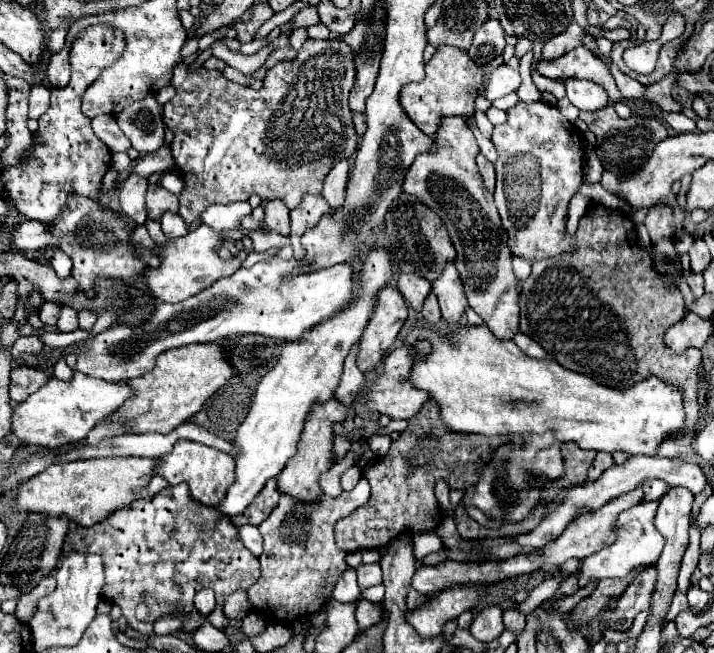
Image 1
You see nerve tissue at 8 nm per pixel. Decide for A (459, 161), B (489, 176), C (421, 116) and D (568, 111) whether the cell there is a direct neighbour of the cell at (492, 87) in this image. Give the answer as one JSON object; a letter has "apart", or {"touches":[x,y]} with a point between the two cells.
{"A":"apart","B":"apart","C":{"touches":[474,89]},"D":"apart"}

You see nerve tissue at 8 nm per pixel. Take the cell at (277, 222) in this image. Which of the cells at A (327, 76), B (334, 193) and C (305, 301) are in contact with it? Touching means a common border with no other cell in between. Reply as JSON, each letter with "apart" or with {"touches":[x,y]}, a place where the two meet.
{"A":{"touches":[281,200]},"B":"apart","C":"apart"}

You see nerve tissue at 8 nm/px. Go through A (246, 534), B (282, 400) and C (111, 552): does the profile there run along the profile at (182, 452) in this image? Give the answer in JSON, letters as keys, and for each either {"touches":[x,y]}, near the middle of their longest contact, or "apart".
{"A":"apart","B":{"touches":[230,484]},"C":{"touches":[189,494]}}

